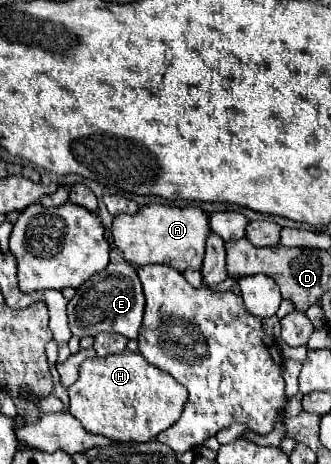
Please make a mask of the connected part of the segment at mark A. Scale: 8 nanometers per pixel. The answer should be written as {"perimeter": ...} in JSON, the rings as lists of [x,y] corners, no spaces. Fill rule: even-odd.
{"perimeter":[[[149,204],[135,214],[117,214],[111,224],[113,246],[123,254],[125,262],[135,266],[165,264],[179,272],[187,268],[200,271],[205,256],[205,240],[209,236],[209,220],[201,208]]]}

